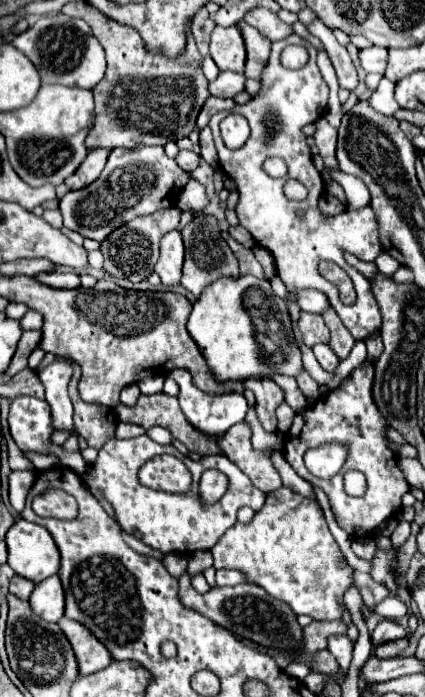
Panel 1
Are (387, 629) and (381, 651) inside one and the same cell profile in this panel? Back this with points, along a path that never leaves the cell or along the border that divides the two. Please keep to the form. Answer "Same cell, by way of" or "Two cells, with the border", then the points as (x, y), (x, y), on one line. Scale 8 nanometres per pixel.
Two cells, with the border (375, 646), (384, 644), (384, 642), (390, 640), (397, 640), (400, 638), (407, 637)

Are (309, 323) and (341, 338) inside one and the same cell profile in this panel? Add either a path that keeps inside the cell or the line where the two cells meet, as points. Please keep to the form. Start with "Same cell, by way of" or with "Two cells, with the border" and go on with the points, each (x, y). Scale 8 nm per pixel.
Two cells, with the border (320, 315), (324, 319), (324, 322), (326, 323), (328, 330), (330, 331), (329, 342), (327, 344)

